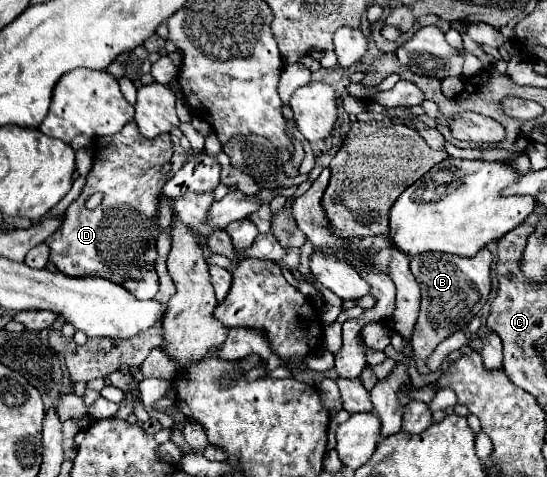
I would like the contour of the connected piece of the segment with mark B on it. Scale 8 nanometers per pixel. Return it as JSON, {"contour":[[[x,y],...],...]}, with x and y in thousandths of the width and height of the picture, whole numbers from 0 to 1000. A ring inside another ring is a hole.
{"contour":[[[892,522],[874,526],[867,539],[837,539],[804,526],[782,526],[750,539],[750,568],[764,585],[771,606],[768,656],[753,698],[757,753],[768,782],[782,782],[775,753],[793,740],[797,723],[808,719],[815,706],[830,702],[834,694],[852,690],[852,681],[888,639],[896,614],[896,551],[899,530]]]}

